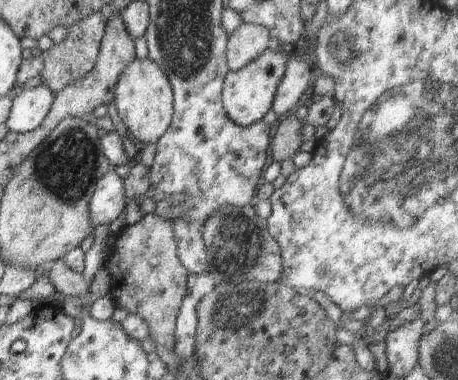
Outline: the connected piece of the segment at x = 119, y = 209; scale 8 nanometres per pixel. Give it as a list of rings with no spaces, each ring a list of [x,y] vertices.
[[[114,169],[100,178],[90,199],[90,222],[94,227],[111,224],[126,210],[125,188]]]

